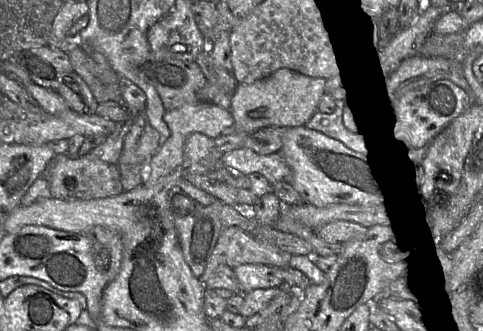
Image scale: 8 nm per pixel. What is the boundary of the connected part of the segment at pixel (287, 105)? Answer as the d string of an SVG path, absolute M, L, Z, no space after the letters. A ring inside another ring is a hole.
M280 68L251 84L238 84L229 108L234 120L234 132L214 138L209 156L201 163L190 163L185 160L189 171L199 174L208 173L219 164L224 153L243 147L245 137L260 129L305 125L317 110L318 100L323 92L325 92L324 76L308 76L289 68Z

